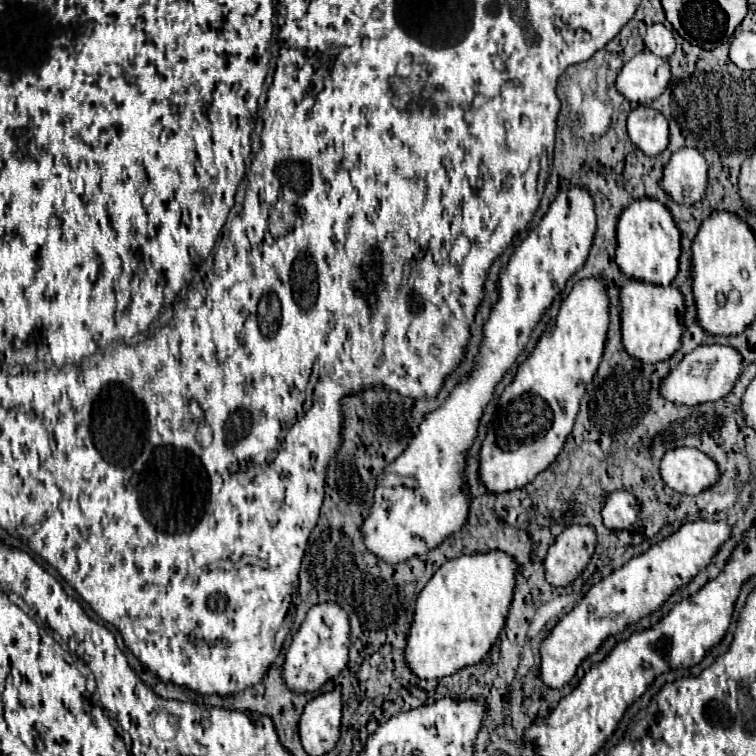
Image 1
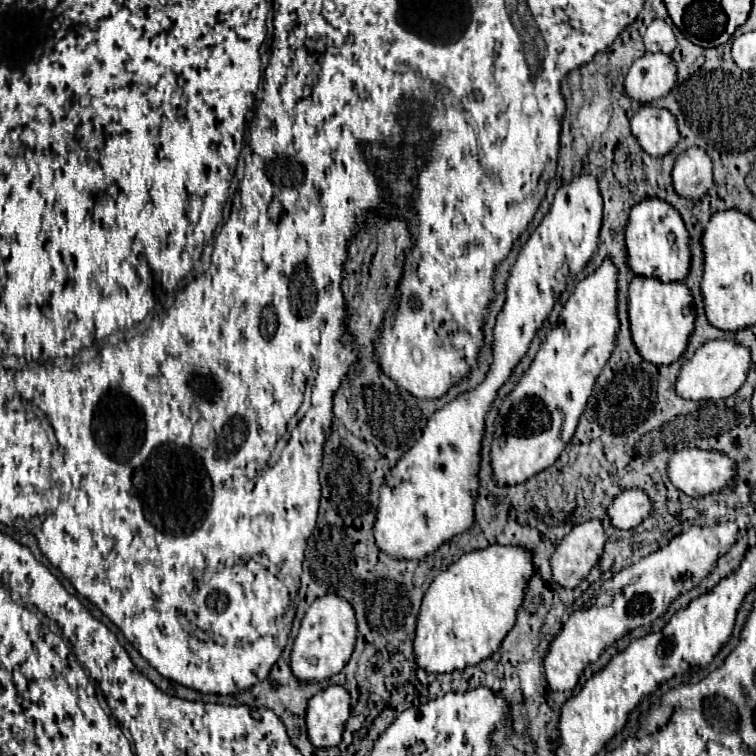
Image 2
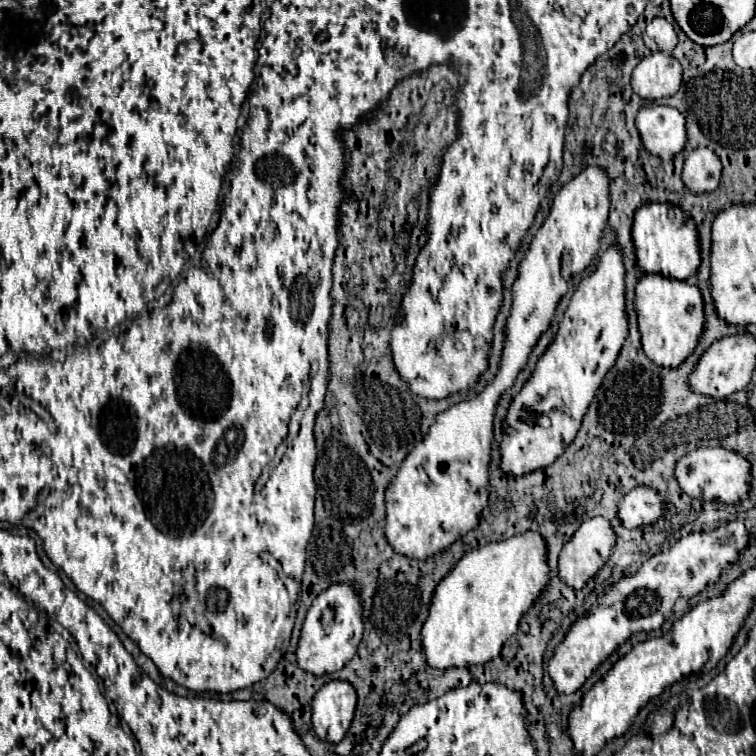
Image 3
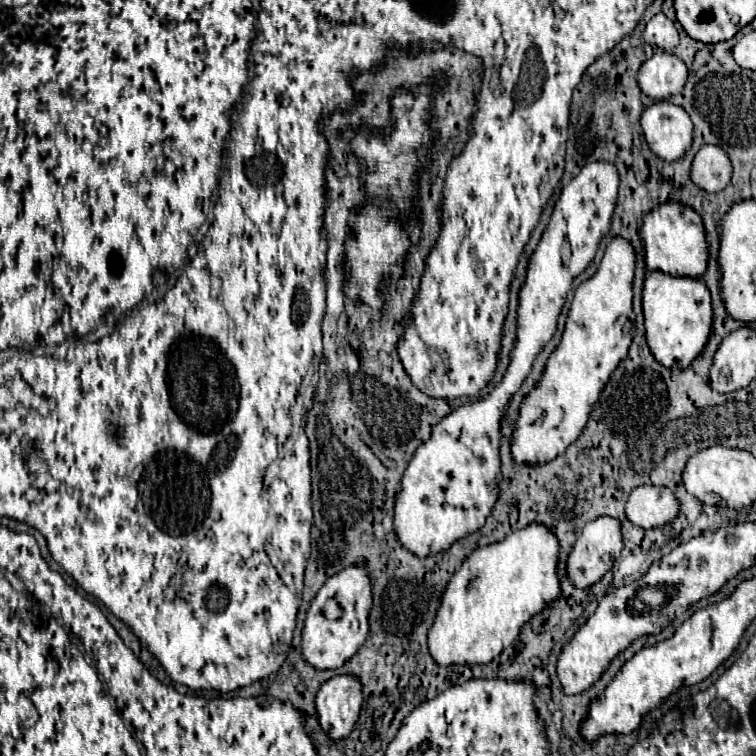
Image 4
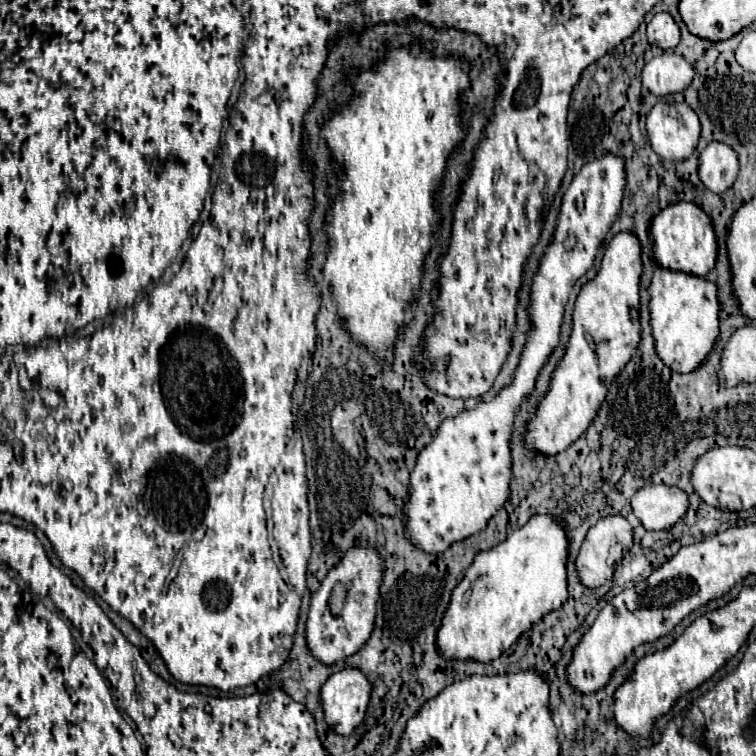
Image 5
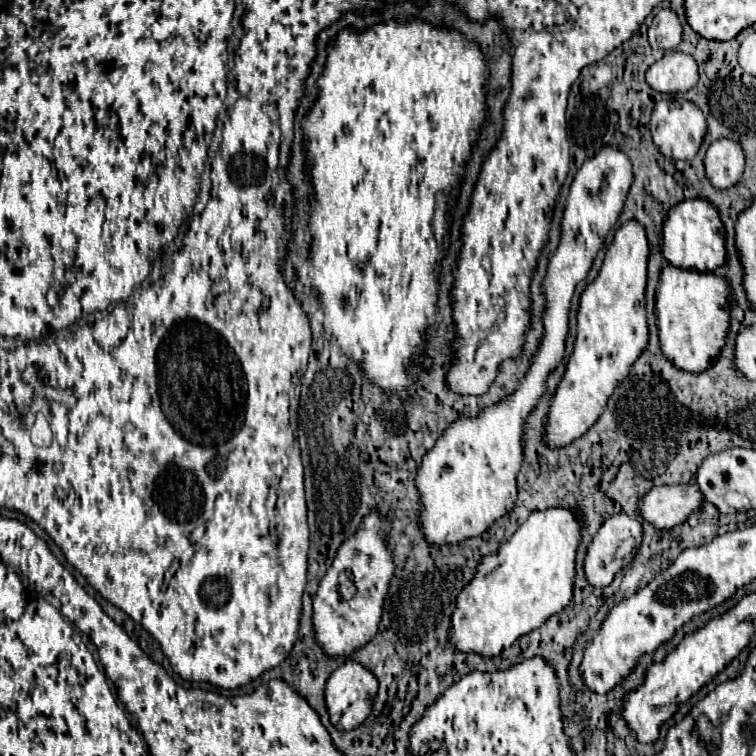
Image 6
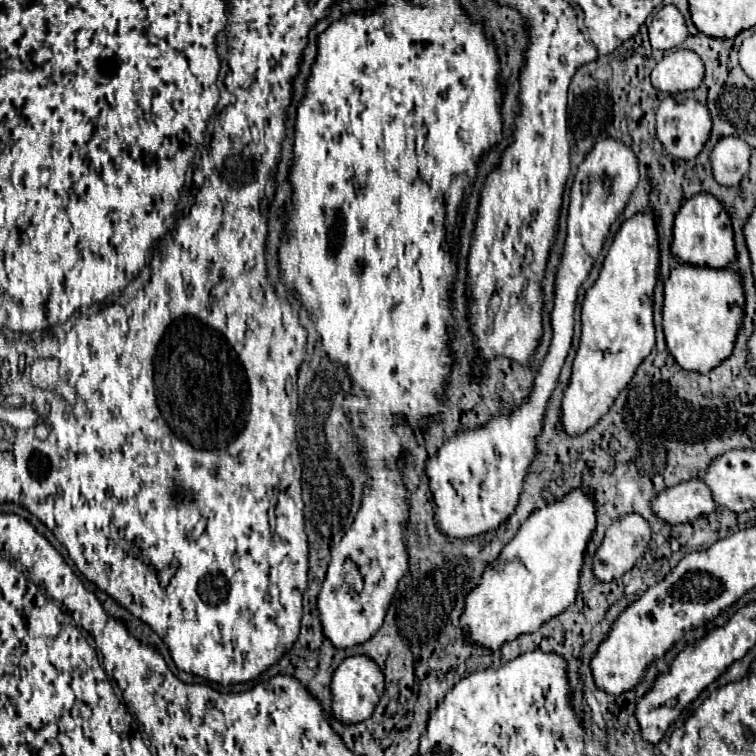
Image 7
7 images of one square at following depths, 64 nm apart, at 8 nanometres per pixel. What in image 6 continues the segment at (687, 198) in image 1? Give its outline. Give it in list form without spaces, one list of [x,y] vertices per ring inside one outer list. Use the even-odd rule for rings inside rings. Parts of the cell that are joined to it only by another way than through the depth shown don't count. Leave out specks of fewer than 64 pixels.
[[[728,138],[712,142],[704,156],[704,168],[710,184],[716,190],[732,188],[744,172],[742,148]]]

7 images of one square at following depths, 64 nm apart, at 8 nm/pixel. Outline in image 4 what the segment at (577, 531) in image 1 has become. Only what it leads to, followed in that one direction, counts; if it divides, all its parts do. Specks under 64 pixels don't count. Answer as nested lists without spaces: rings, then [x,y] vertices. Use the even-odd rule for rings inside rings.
[[[600,516],[592,522],[588,522],[582,530],[582,534],[578,536],[578,540],[574,542],[568,560],[566,560],[566,574],[570,578],[570,582],[576,588],[588,588],[592,584],[596,584],[606,570],[610,568],[610,560],[620,552],[622,548],[622,532],[620,532],[620,522],[610,518],[610,516]]]

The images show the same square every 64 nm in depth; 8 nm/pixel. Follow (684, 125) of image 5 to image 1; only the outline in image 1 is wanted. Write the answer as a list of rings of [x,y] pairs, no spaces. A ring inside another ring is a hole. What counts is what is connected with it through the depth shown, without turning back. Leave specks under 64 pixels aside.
[[[638,106],[628,116],[628,136],[646,156],[658,156],[668,144],[668,122],[654,108]]]

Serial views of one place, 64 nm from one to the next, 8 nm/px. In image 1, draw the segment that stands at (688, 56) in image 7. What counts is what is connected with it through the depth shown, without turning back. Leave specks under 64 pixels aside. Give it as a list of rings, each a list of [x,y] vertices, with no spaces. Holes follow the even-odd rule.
[[[644,50],[624,64],[616,78],[616,90],[632,104],[648,106],[666,90],[668,82],[668,62]]]

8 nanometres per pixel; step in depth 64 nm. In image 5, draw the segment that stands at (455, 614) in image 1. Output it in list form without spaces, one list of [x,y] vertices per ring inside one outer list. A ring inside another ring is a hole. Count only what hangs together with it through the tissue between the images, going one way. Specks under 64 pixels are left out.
[[[532,516],[528,524],[514,530],[504,542],[490,550],[480,550],[476,560],[466,570],[464,578],[452,590],[452,600],[444,610],[442,624],[436,632],[436,650],[446,660],[476,660],[492,662],[504,650],[508,650],[522,632],[538,622],[546,612],[560,608],[566,598],[566,554],[568,538],[562,522],[554,516]]]

